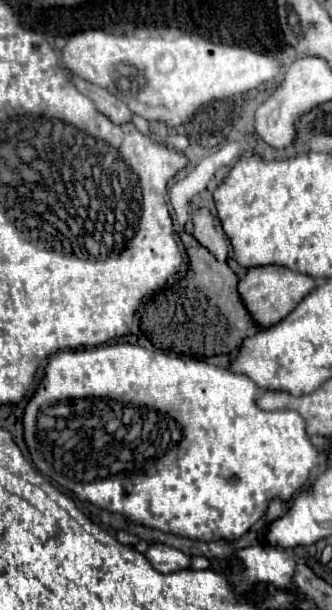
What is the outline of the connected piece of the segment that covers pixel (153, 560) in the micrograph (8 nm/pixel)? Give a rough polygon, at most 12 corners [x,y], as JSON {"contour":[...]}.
{"contour":[[161,543],[145,557],[159,573],[189,567],[185,553]]}

